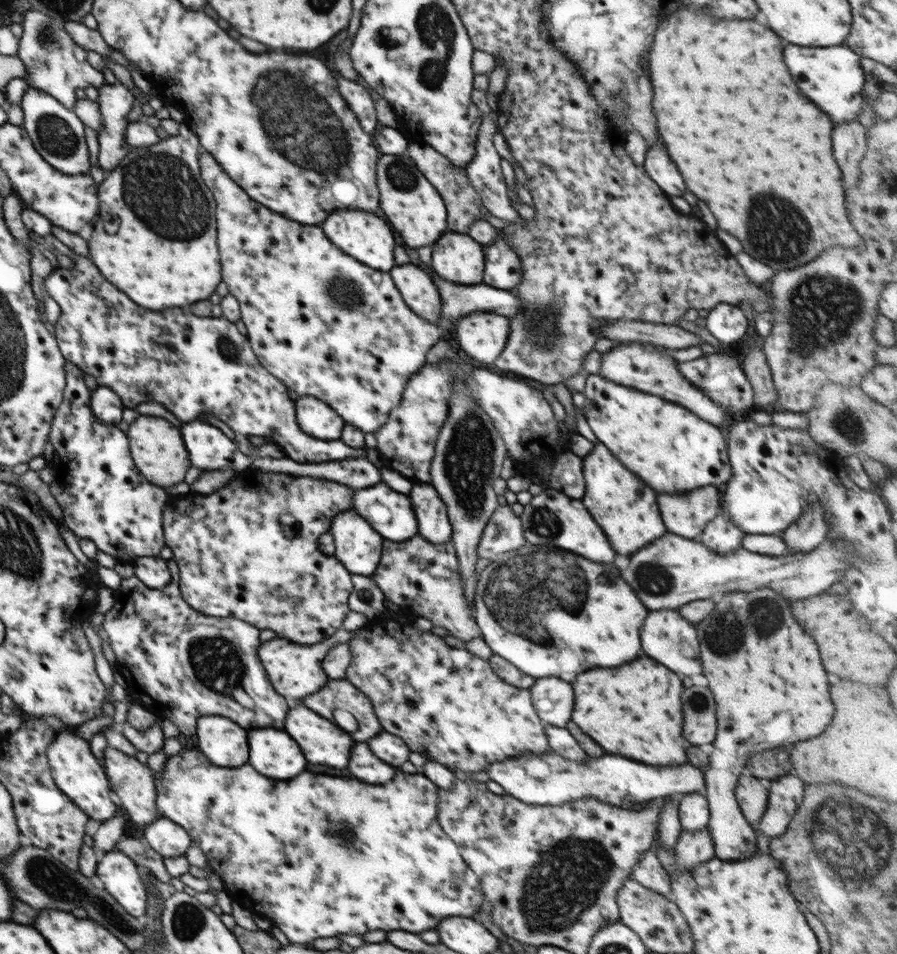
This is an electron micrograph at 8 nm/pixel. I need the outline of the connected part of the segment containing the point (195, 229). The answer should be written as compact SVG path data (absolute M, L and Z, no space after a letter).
M182 122L179 136L170 136L149 147L134 147L126 153L97 188L100 216L93 226L94 234L87 242L90 256L108 282L148 310L166 310L206 300L222 282L219 246L216 246L217 202L201 177L200 147L199 139Z

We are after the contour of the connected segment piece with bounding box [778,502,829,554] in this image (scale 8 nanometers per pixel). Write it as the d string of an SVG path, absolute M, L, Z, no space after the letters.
M812 502L803 515L786 530L779 533L789 548L789 554L810 552L825 544L829 531L821 502Z

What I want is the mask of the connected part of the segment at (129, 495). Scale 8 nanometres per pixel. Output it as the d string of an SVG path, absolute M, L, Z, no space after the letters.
M69 361L64 364L66 374L66 387L63 392L62 403L56 410L51 422L48 439L54 446L55 454L62 460L72 462L58 462L58 466L64 472L64 476L74 476L68 480L62 480L64 490L82 492L82 494L56 494L53 493L57 503L64 513L64 525L69 527L78 539L92 540L98 549L110 554L115 562L122 564L134 564L139 557L158 557L161 550L166 547L163 533L163 512L169 495L164 488L148 483L136 468L129 449L127 433L118 426L102 424L96 421L90 400L92 391L86 387L85 373Z

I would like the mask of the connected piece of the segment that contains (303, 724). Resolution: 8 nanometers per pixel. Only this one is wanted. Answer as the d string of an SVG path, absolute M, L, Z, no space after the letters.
M298 706L298 708L292 708L288 712L284 730L300 744L308 762L312 762L312 764L324 764L326 762L326 766L332 766L332 768L346 768L348 766L350 750L354 746L354 740L350 738L350 734L340 730L332 722L324 720L316 712L310 712L306 706Z

